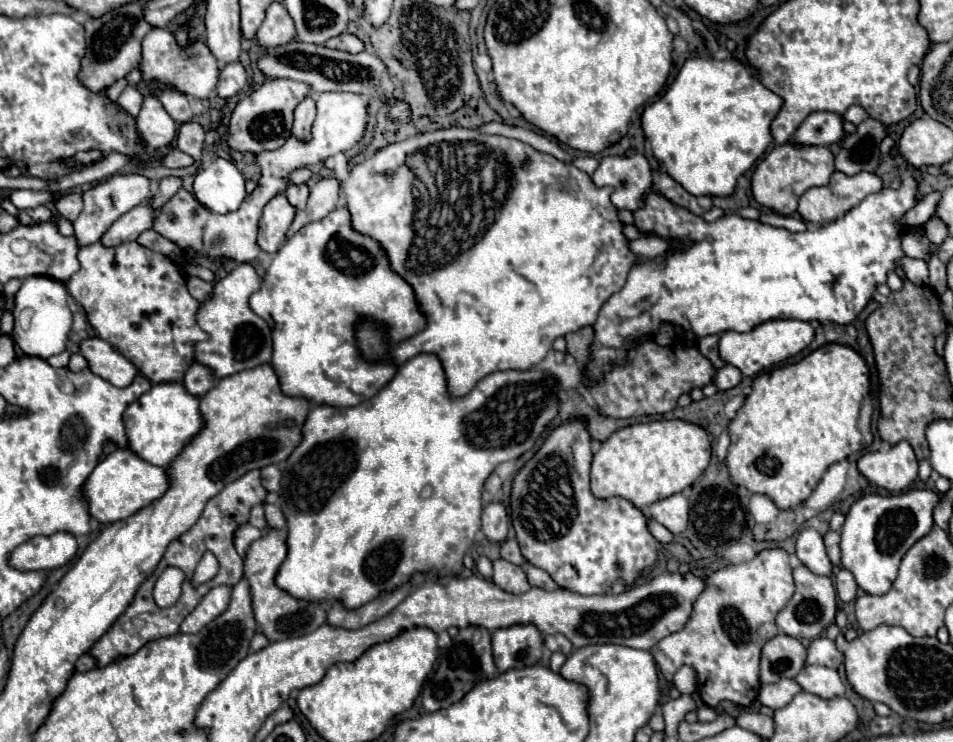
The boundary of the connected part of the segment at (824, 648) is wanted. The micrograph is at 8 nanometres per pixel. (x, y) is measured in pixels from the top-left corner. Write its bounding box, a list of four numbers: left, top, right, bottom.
[806,636,844,668]

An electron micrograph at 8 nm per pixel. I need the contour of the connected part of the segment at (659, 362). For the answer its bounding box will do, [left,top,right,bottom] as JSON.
[590,338,714,418]

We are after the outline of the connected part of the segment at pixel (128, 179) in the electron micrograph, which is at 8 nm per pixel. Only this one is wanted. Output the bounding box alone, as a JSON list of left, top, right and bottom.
[74,174,150,246]

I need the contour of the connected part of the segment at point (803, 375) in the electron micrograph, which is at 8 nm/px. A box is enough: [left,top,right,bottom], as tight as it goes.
[726,344,872,510]

